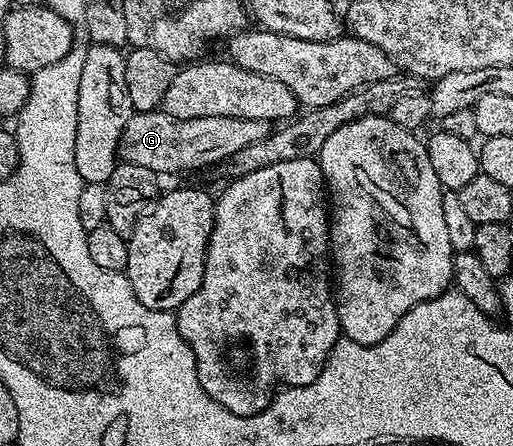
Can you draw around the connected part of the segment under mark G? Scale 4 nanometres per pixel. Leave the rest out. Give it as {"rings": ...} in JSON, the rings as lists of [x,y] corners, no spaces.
{"rings":[[[158,110],[156,112],[134,112],[133,117],[127,122],[127,126],[123,126],[123,134],[121,135],[121,141],[117,147],[117,155],[124,163],[134,164],[135,166],[147,166],[147,170],[158,174],[164,174],[164,172],[181,172],[184,168],[203,168],[207,164],[220,165],[222,162],[229,159],[231,154],[235,154],[235,150],[243,150],[243,146],[251,146],[251,142],[259,142],[263,138],[267,138],[271,131],[270,121],[256,120],[255,118],[175,118],[174,116],[168,116],[165,111]]]}

